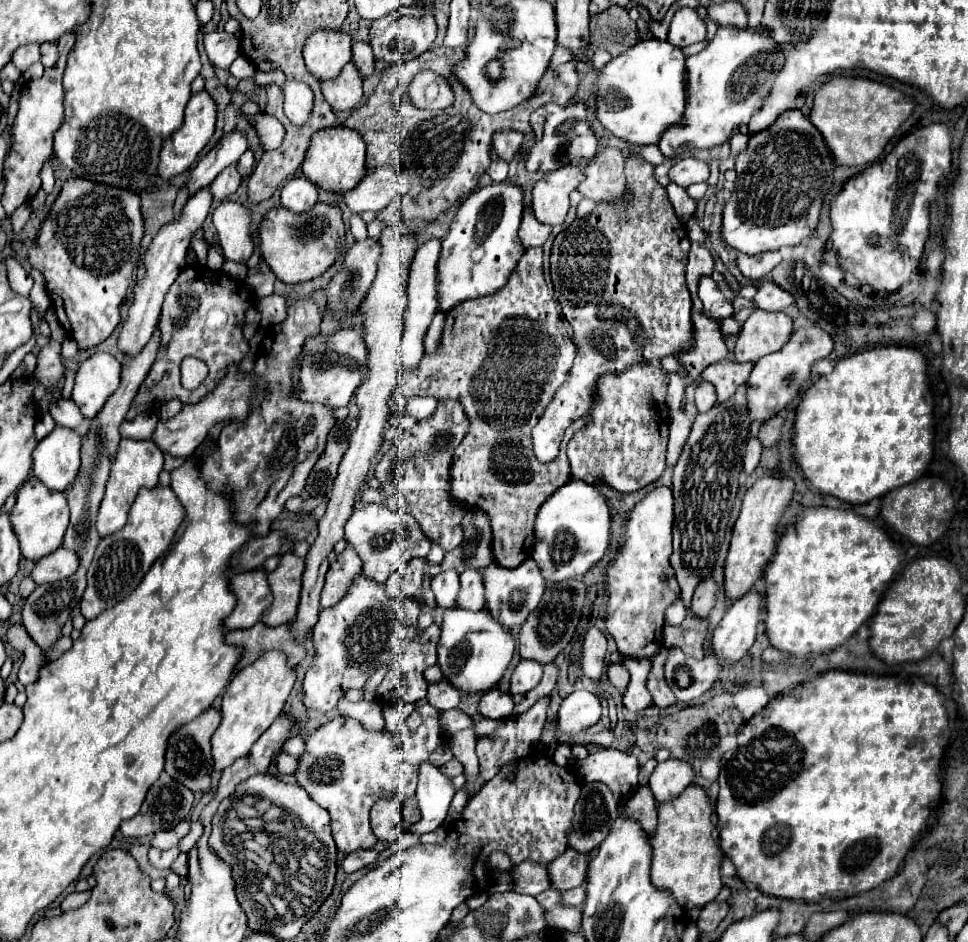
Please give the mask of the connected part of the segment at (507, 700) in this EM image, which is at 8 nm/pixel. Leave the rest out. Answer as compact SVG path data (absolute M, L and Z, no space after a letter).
M498 686L488 690L480 704L478 704L478 710L486 716L486 718L492 718L492 720L500 720L500 718L506 718L512 714L516 702L512 698L510 692L502 692Z

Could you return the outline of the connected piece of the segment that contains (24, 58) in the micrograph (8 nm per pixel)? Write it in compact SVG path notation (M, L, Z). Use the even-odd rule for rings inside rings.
M20 46L14 56L12 56L12 64L20 70L26 72L34 62L40 60L40 50L38 46Z

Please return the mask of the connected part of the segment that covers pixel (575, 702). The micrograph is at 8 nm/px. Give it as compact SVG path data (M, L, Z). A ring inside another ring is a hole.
M578 690L564 698L558 710L558 728L566 736L574 736L582 728L596 724L602 716L602 702L596 694Z

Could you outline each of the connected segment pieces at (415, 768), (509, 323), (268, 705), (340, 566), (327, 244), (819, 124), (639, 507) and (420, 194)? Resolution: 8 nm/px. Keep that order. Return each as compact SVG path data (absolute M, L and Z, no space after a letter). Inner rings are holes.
M430 704L418 706L406 718L404 744L388 728L368 730L362 722L342 716L306 734L306 756L300 760L296 780L318 806L330 812L332 838L338 850L346 854L374 850L378 838L370 832L370 810L382 798L402 802L414 796L420 766L430 760L436 748L444 746L440 718L442 712Z
M528 248L508 278L506 286L498 292L460 302L450 312L446 312L446 326L442 342L436 352L424 354L418 368L400 378L398 392L406 398L412 396L434 396L438 400L458 400L464 406L468 418L472 418L472 430L466 434L460 448L454 452L452 460L452 496L466 502L470 508L480 508L490 516L492 522L492 550L500 566L516 568L530 556L530 548L536 542L534 520L548 496L552 496L560 486L570 480L570 460L566 456L568 440L586 426L578 418L564 434L560 454L544 464L532 452L532 428L542 418L546 406L552 402L558 388L568 380L576 358L576 344L572 342L572 328L560 316L560 302L550 294L544 280L542 248ZM440 374L442 378L430 388L422 390L420 384L426 376Z
M280 650L264 652L256 662L242 668L222 696L222 724L212 736L212 756L216 770L224 770L234 760L244 758L254 742L270 728L282 712L284 702L296 682L296 670L288 666L288 656Z
M348 544L346 550L338 556L336 564L332 564L326 574L326 584L322 590L322 606L338 604L360 570L362 570L362 558L354 550L354 546Z
M316 204L304 214L292 214L284 208L272 208L260 224L260 250L266 264L278 280L288 284L308 282L322 276L344 250L344 220L338 206Z
M834 76L816 92L810 118L814 126L824 132L824 140L838 164L864 166L884 152L888 140L898 132L900 124L912 116L914 108L916 104L906 100L900 90L882 82L862 76Z
M658 486L628 512L628 532L624 544L606 570L606 586L610 594L606 626L616 638L620 654L626 658L652 658L660 652L664 614L668 606L680 598L680 588L670 568L672 524L672 488Z
M572 58L570 62L562 64L556 70L556 78L554 70L546 70L536 92L528 100L514 106L512 110L500 114L486 114L472 102L468 90L456 78L454 64L442 66L442 62L434 62L432 70L446 76L454 88L456 100L452 106L436 112L422 110L422 118L418 118L420 112L416 112L414 108L412 114L412 108L406 104L406 112L402 114L399 106L395 107L390 101L392 90L398 86L398 82L396 80L380 82L365 104L352 111L344 126L356 130L368 144L368 154L366 154L368 168L392 164L396 166L396 170L404 170L408 174L410 190L402 196L402 220L406 222L412 218L432 220L434 216L444 212L450 202L460 198L460 194L470 194L476 188L480 176L490 168L492 138L496 132L502 130L516 130L522 134L532 132L530 126L532 112L536 112L540 106L548 102L566 106L574 98L578 88L576 64L578 58Z

